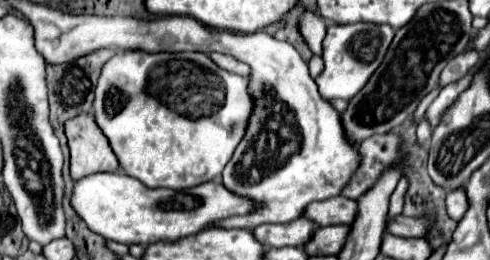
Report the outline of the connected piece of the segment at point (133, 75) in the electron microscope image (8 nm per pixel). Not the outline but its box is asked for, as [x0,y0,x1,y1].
[94,50,252,188]

